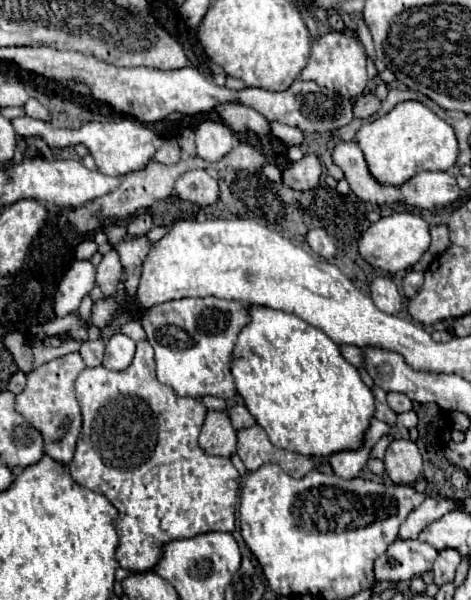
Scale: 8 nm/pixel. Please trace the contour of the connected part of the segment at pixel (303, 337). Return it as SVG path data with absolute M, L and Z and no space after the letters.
M246 306L250 326L244 326L232 354L232 376L248 412L266 430L276 448L304 456L330 456L340 450L360 448L364 432L374 414L374 396L360 380L358 370L346 362L338 344L320 328L310 326L296 314L278 312L268 306Z

